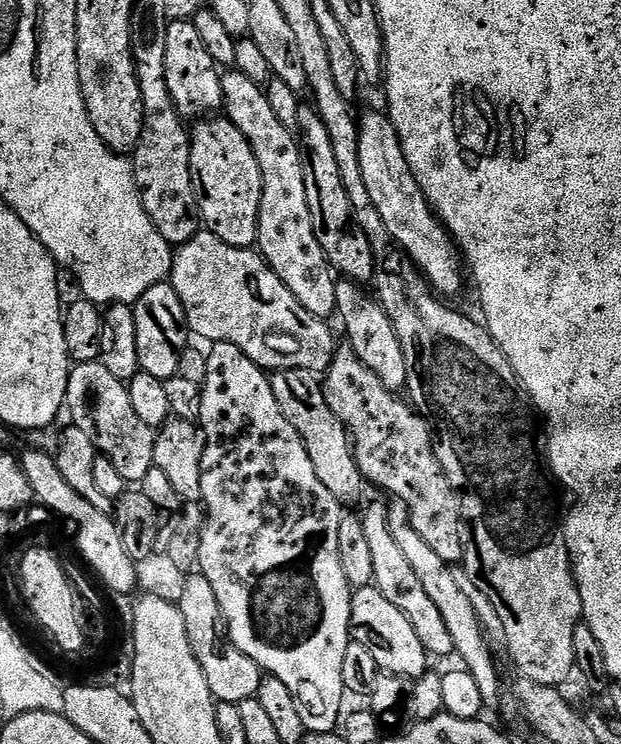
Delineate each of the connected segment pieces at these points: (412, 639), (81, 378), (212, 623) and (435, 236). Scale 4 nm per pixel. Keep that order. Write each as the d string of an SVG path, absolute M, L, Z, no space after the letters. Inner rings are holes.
M369 586L357 588L352 593L352 631L355 639L369 648L374 662L380 670L394 676L403 676L415 682L429 671L430 654L418 642L418 634L414 634L414 626L410 626L410 618L390 602L390 598L382 595L377 588Z
M99 362L76 364L69 371L66 412L72 415L75 428L88 435L97 453L111 462L125 482L144 480L148 471L153 471L156 432L138 418L130 402L127 383L114 378L104 365Z
M192 574L185 579L185 590L182 592L182 598L178 603L182 622L186 622L186 634L190 638L190 646L194 650L194 658L198 658L198 666L202 666L202 674L206 674L206 686L210 686L212 698L217 702L241 704L244 700L251 700L260 689L262 679L262 669L260 669L252 659L228 636L228 625L224 622L224 615L218 606L218 594L214 594L214 586L206 582L206 578L199 574Z
M383 111L368 112L364 117L362 115L359 117L358 123L360 126L360 133L358 134L358 142L356 143L356 158L354 164L355 167L360 167L360 180L362 183L364 183L364 192L366 195L368 195L368 200L370 203L372 203L373 210L376 211L378 215L380 215L380 220L382 223L384 223L385 230L388 231L389 234L392 235L398 243L400 243L401 250L404 251L406 255L408 255L405 257L407 257L407 259L411 261L411 263L415 264L416 267L419 268L420 273L422 273L425 280L428 281L429 286L431 286L433 293L435 293L435 295L440 298L449 298L448 296L458 295L459 292L464 288L464 276L466 280L466 272L462 267L462 253L456 241L453 240L452 233L444 227L440 217L436 215L432 205L428 203L428 199L424 196L424 191L420 189L420 183L414 178L414 174L412 173L412 171L410 170L410 166L406 162L406 154L402 150L402 142L398 138L398 134L394 130L391 118L388 117L387 114L385 114Z

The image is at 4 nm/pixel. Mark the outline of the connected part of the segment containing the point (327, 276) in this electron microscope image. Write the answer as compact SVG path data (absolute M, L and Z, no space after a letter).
M225 71L222 90L223 111L227 119L242 130L262 170L262 202L256 235L258 251L306 311L319 320L335 317L338 280L314 234L314 218L310 218L310 202L306 202L304 158L297 137L286 130L282 122L278 122L274 109L270 107L267 91L261 85L250 82L246 74Z

